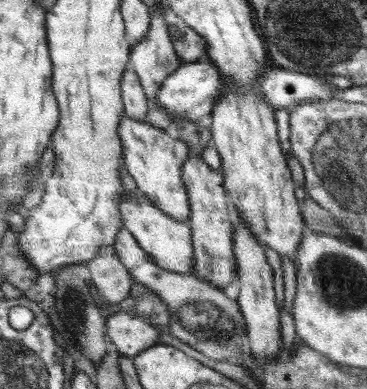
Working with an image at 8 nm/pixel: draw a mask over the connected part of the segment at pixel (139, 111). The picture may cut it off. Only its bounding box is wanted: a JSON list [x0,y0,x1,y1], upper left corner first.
[121,68,149,121]

